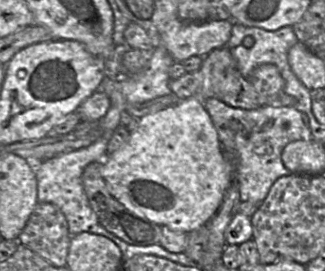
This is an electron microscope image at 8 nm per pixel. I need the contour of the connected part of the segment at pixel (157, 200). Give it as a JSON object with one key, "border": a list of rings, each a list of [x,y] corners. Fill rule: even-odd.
{"border":[[[195,97],[181,99],[175,105],[140,118],[138,127],[133,132],[130,132],[127,142],[112,154],[107,155],[102,162],[102,176],[105,180],[107,188],[119,202],[132,211],[141,212],[150,221],[158,224],[159,226],[167,226],[171,230],[183,231],[186,233],[196,230],[208,223],[208,221],[219,210],[227,190],[234,182],[233,165],[231,165],[230,161],[224,157],[224,150],[220,144],[217,130],[210,115],[205,109],[205,101]]]}

